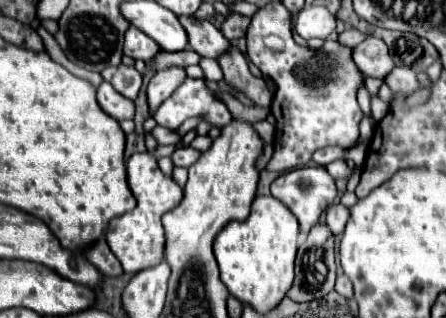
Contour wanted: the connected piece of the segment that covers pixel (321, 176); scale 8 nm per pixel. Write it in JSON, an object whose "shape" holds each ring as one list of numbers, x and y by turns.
{"shape":[[303,167,303,169,293,169,293,171,279,175,271,183,271,195,275,195,297,217,301,233,307,235,311,231,311,227,319,221,319,217,327,209,327,205,333,203,333,199,337,195,337,187,325,167]]}

